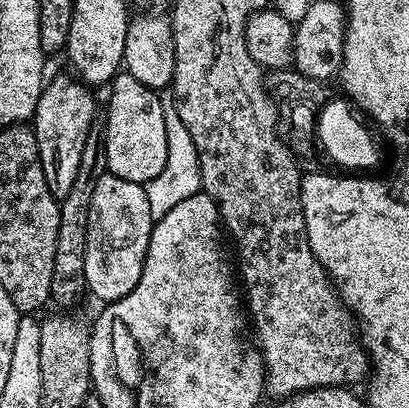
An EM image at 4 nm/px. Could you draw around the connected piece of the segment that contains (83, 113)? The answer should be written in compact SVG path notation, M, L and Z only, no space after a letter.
M57 74L53 79L50 77L42 85L39 104L31 119L39 144L43 176L47 176L47 188L51 188L58 200L65 198L67 192L71 192L71 184L75 184L75 176L79 172L79 159L83 156L83 144L87 144L89 129L95 125L96 118L93 117L97 114L94 91L80 78L66 74Z

